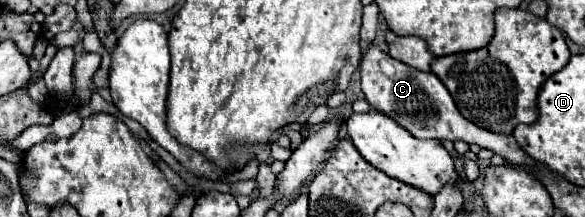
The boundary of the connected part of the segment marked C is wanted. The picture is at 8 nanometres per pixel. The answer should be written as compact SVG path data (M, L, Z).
M373 41L367 45L367 51L363 53L359 71L361 71L361 89L365 93L365 99L373 105L373 109L393 117L401 127L411 131L411 135L415 135L417 139L449 139L449 141L461 139L469 145L477 143L479 147L487 147L493 153L505 157L509 163L533 161L531 157L527 157L523 149L519 149L517 141L511 139L511 135L491 133L467 121L455 107L455 101L449 95L447 87L433 73L423 73L413 67L407 67L405 63L381 51Z

